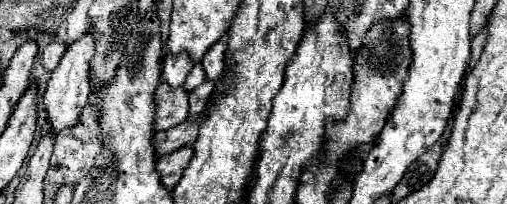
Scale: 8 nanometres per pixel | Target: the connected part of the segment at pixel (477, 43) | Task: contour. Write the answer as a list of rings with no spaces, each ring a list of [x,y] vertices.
[[[484,28],[480,34],[476,34],[476,36],[472,38],[472,60],[470,60],[470,66],[468,66],[468,68],[476,66],[476,62],[478,62],[478,58],[480,58],[480,52],[482,52],[484,42],[486,42],[486,28]]]

